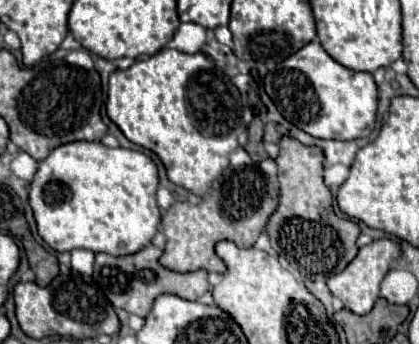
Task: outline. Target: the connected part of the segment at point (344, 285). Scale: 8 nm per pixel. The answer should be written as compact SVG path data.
M389 238L383 240L375 240L369 246L359 248L357 256L347 264L345 270L341 270L339 274L333 274L331 278L327 278L327 286L331 290L333 296L337 296L343 306L347 310L351 310L353 314L367 314L371 312L375 300L379 298L379 282L383 280L383 276L387 274L391 262L399 256L399 244L395 244Z

